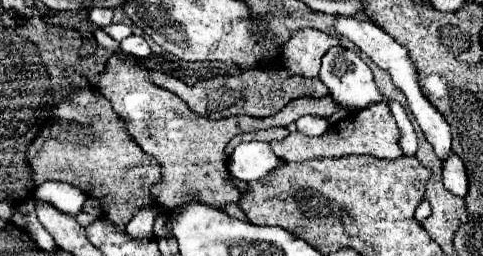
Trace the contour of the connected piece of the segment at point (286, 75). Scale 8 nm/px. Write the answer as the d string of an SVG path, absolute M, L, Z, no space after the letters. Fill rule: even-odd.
M252 68L250 72L242 70L226 70L226 76L218 76L212 80L200 80L194 86L186 86L182 80L168 76L164 72L152 72L154 84L174 92L180 96L196 114L210 118L210 120L220 120L228 116L254 116L254 118L266 118L276 112L280 112L288 102L304 96L314 96L322 98L328 94L328 88L322 84L320 78L304 78L298 74L290 74L286 68Z

